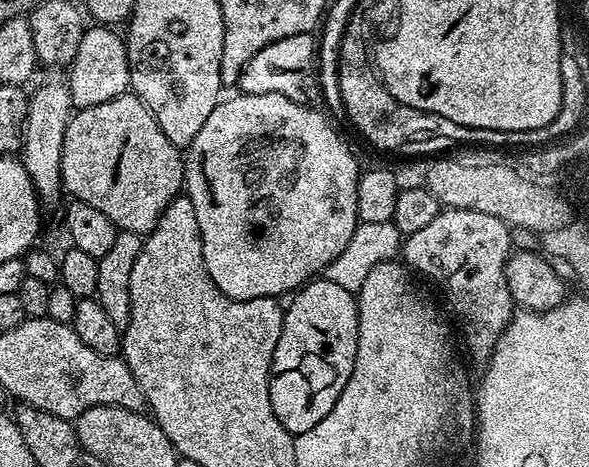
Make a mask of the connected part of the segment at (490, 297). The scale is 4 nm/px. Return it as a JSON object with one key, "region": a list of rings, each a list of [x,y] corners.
{"region":[[[441,209],[434,221],[403,240],[403,262],[416,275],[425,275],[440,286],[445,301],[464,326],[464,339],[473,357],[481,361],[492,358],[496,342],[514,314],[512,294],[507,285],[508,259],[514,250],[511,234],[508,224],[498,221],[498,217],[490,217],[490,213]]]}

